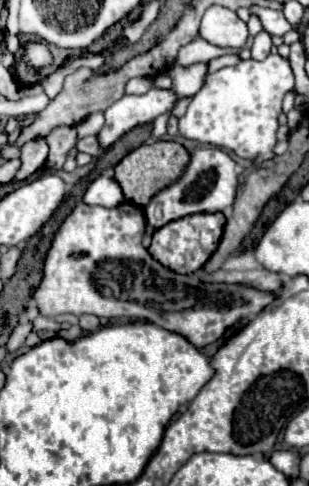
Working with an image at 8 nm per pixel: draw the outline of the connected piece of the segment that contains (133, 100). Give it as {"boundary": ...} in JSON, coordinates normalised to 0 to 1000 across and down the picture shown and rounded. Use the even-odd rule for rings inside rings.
{"boundary":[[[502,177],[456,198],[398,198],[340,226],[340,259],[320,272],[327,300],[346,305],[437,259],[495,251],[515,235],[547,230],[566,206],[573,193],[560,185]]]}

